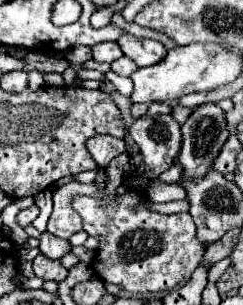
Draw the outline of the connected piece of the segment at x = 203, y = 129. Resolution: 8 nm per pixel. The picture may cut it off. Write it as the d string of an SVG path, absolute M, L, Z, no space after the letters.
M201 105L183 123L183 147L179 163L183 165L183 179L199 179L209 169L213 159L219 155L223 143L227 141L227 121L225 113L213 105Z

